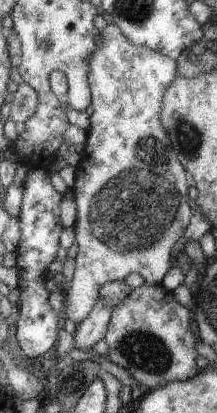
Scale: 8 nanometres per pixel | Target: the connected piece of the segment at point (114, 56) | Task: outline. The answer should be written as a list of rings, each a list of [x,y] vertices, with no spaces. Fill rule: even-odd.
[[[117,25],[99,29],[97,51],[87,61],[86,81],[90,88],[93,113],[86,130],[85,147],[75,166],[72,199],[75,203],[74,224],[77,255],[71,287],[65,297],[62,318],[80,323],[97,301],[97,289],[108,282],[121,280],[127,273],[137,273],[149,285],[159,285],[173,266],[171,247],[179,241],[192,215],[185,171],[170,148],[167,133],[159,121],[161,93],[177,74],[176,63],[145,45],[135,45],[119,31]]]

